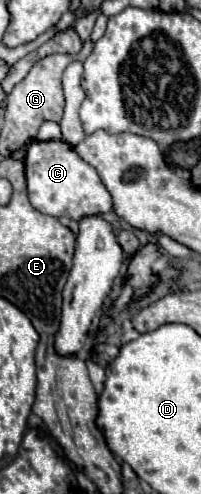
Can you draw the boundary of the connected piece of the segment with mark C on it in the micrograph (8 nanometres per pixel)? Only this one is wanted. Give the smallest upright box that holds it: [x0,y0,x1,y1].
[24,141,113,219]

